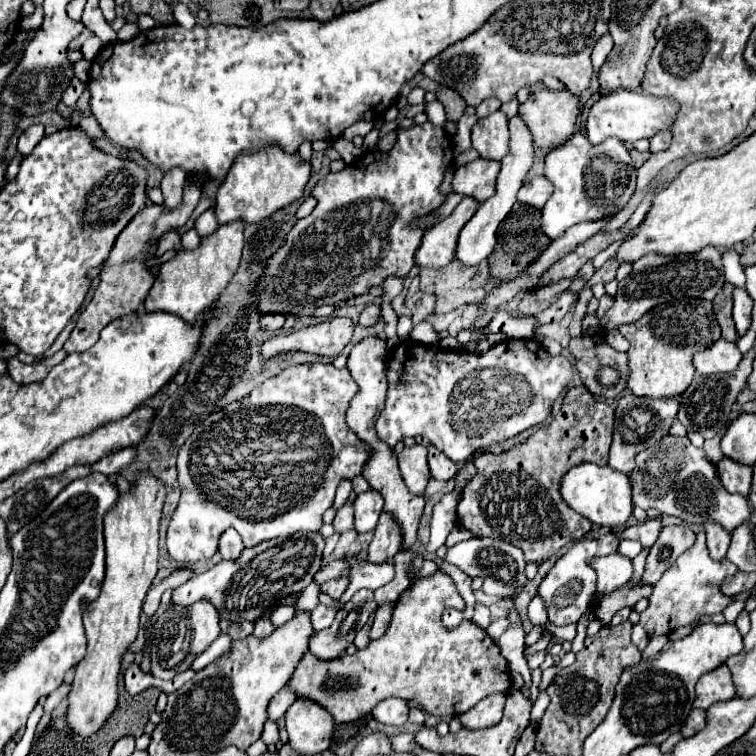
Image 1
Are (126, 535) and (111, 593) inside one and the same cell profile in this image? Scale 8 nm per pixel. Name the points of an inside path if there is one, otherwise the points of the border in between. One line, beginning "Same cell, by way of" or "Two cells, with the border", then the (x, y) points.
Same cell, by way of (119, 563)

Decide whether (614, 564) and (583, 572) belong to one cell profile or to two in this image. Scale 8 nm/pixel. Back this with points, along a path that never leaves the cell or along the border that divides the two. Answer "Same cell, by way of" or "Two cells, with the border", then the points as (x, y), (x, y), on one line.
Two cells, with the border (597, 604), (595, 593), (598, 577), (595, 568), (590, 564), (590, 560), (597, 557), (606, 557), (617, 552)

